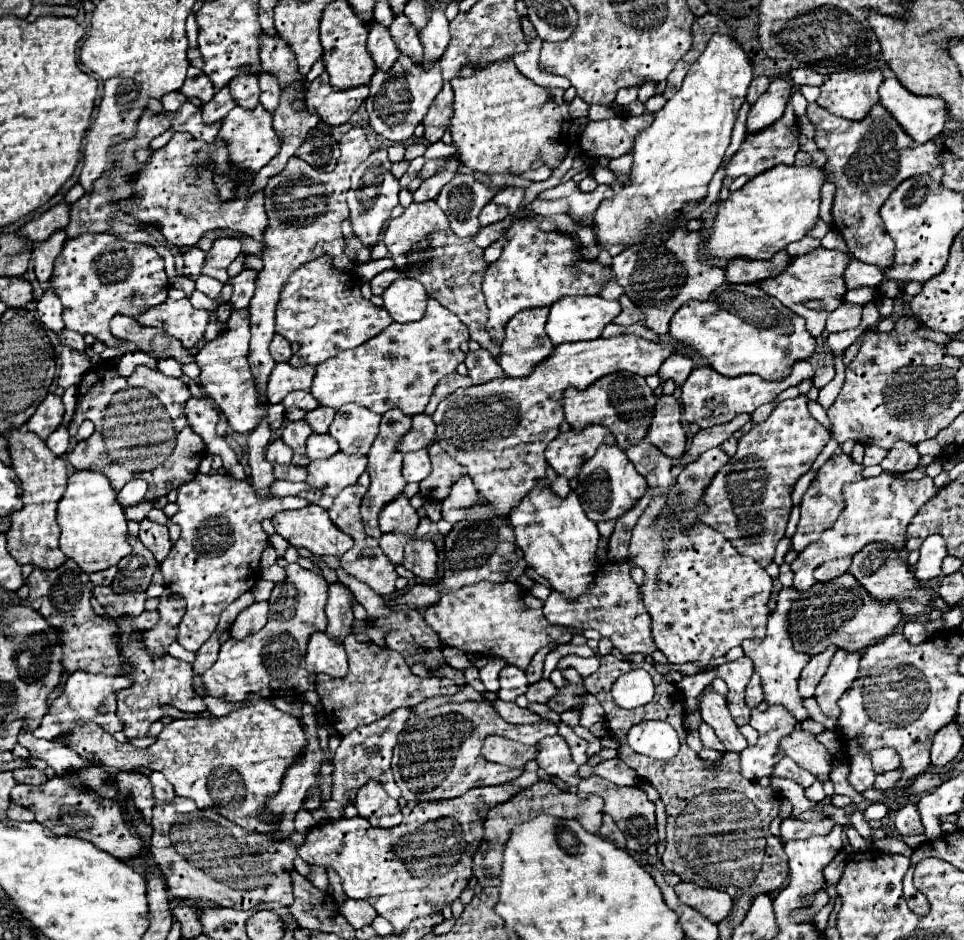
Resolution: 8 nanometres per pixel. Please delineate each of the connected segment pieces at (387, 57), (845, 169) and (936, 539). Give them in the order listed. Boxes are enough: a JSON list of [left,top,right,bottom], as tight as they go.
[[367,22,399,68],[807,102,939,268],[915,534,947,580]]

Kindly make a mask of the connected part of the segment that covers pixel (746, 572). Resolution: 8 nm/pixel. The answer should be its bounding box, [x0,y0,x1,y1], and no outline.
[625,440,771,666]

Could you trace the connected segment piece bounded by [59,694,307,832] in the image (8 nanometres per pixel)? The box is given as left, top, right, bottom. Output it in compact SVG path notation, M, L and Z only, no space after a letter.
M247 694L243 706L227 716L171 720L149 748L121 744L97 724L75 728L65 740L59 738L59 744L111 770L137 770L141 766L157 770L173 784L177 796L195 800L197 808L213 808L245 830L271 832L277 818L261 820L261 810L265 800L279 792L285 770L295 762L307 740L299 718L275 708L271 698Z

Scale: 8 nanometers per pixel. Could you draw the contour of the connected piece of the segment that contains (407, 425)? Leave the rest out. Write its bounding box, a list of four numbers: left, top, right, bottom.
[361,408,411,538]

